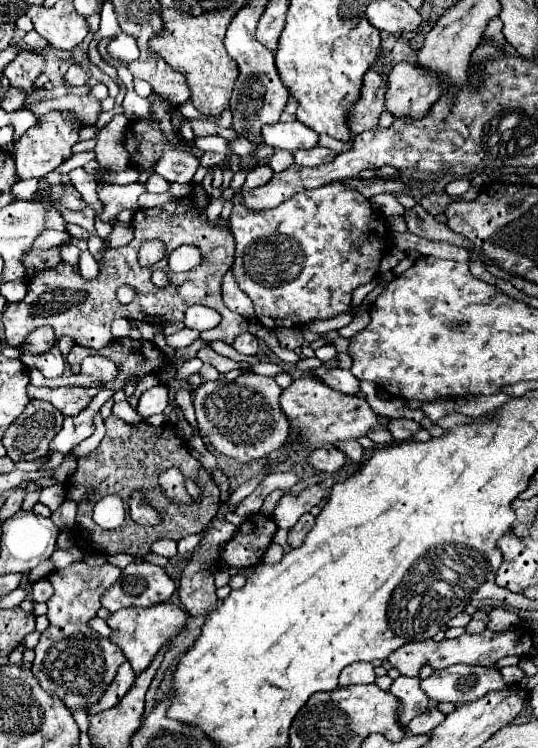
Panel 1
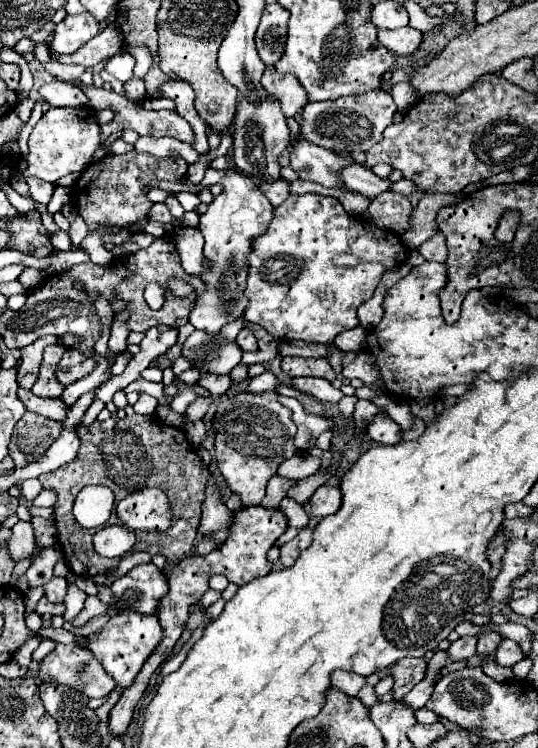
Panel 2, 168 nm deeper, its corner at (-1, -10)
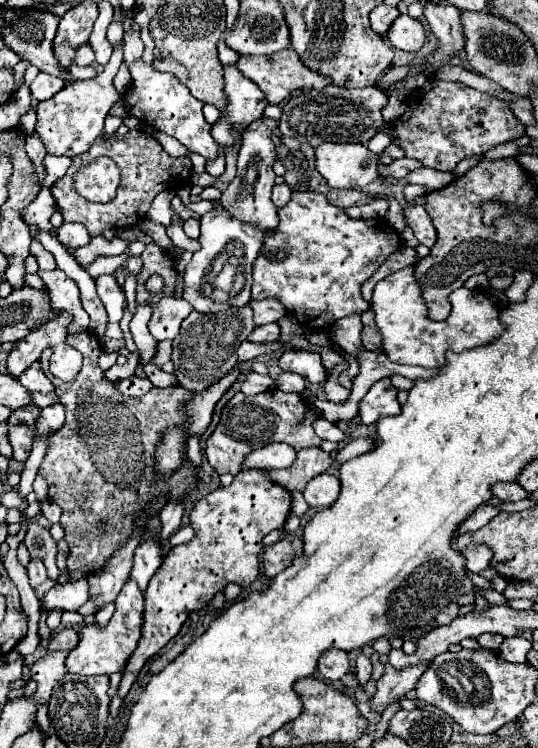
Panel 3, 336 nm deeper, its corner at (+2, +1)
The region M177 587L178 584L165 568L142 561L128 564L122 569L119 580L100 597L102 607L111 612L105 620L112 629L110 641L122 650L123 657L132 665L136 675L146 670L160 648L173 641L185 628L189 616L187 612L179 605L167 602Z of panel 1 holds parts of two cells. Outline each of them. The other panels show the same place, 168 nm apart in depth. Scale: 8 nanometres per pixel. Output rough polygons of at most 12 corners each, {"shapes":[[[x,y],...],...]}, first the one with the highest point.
{"shapes":[[[131,563],[102,594],[111,613],[167,602],[177,587],[165,568]],[[179,605],[122,608],[110,641],[139,672],[185,628]]]}

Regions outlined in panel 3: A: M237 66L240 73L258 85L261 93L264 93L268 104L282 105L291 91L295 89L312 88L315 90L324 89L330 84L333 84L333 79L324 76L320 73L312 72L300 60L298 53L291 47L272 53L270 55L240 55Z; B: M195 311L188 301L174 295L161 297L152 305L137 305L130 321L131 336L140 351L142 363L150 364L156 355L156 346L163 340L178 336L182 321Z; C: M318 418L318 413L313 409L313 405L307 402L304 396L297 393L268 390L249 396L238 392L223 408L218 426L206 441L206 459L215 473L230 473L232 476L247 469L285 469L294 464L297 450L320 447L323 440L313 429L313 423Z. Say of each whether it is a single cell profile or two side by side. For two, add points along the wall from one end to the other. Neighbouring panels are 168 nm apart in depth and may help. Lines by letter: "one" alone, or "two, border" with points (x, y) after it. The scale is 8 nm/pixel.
A: one
B: two, border (153, 305), (147, 322), (147, 329), (157, 342)
C: two, border (296, 450), (284, 442), (265, 444), (262, 447), (254, 448), (242, 460), (243, 469)

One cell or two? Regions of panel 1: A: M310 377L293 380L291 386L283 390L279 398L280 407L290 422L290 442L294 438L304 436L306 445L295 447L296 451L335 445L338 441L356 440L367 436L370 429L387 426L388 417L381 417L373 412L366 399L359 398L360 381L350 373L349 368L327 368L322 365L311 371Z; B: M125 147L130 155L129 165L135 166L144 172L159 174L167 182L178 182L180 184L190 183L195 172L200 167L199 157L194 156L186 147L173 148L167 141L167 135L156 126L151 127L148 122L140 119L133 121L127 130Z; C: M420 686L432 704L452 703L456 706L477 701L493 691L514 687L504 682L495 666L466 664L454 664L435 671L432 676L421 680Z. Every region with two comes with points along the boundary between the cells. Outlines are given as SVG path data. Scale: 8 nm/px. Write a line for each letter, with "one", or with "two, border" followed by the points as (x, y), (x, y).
A: two, border (312, 375), (335, 390), (357, 395)
B: two, border (169, 146), (166, 146), (160, 152), (153, 165), (155, 172)
C: one

